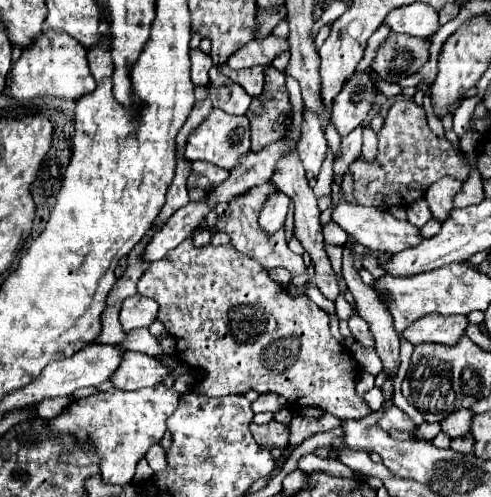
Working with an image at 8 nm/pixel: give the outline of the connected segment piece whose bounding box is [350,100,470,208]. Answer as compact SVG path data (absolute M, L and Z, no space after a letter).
M398 100L392 104L380 134L378 134L378 154L372 162L366 162L362 158L358 158L354 164L350 164L350 174L354 178L354 198L360 206L374 206L374 208L390 208L394 204L398 206L410 206L414 200L424 198L428 186L432 186L436 180L450 176L456 178L460 182L464 182L470 174L466 162L462 160L460 152L446 140L446 138L438 138L426 124L426 114L424 110L414 104L412 100Z

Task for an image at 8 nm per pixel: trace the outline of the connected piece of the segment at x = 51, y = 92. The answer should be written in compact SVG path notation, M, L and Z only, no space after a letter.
M44 28L42 34L28 48L22 50L22 56L14 62L10 74L12 74L10 94L18 102L34 100L36 96L78 100L96 88L96 80L92 78L88 68L86 48L78 40L70 38L70 34L56 28Z

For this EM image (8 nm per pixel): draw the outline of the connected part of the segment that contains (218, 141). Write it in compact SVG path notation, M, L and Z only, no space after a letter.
M218 108L210 112L210 116L188 136L184 156L194 162L194 160L206 160L212 162L220 168L230 170L234 164L238 164L238 158L250 150L250 124L246 116L230 116Z

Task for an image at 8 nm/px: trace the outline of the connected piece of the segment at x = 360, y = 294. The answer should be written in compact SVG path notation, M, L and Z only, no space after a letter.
M344 248L344 266L342 266L342 270L344 270L344 280L346 280L346 286L348 286L348 290L352 292L352 296L354 296L354 300L356 300L356 304L358 304L358 314L370 324L370 330L372 330L372 334L374 334L374 338L376 338L376 352L378 352L378 356L380 356L380 360L382 360L382 364L384 364L384 368L382 368L382 372L386 372L390 378L384 382L384 386L382 386L382 392L384 392L384 402L390 402L392 400L392 396L394 396L394 380L392 380L392 376L396 376L396 372L398 372L398 368L400 368L400 336L398 336L398 332L394 330L394 320L390 318L390 312L386 310L386 306L380 302L380 298L374 294L374 290L372 290L372 286L366 286L362 280L360 280L360 276L358 276L358 270L354 268L354 264L352 264L352 250L350 248Z

